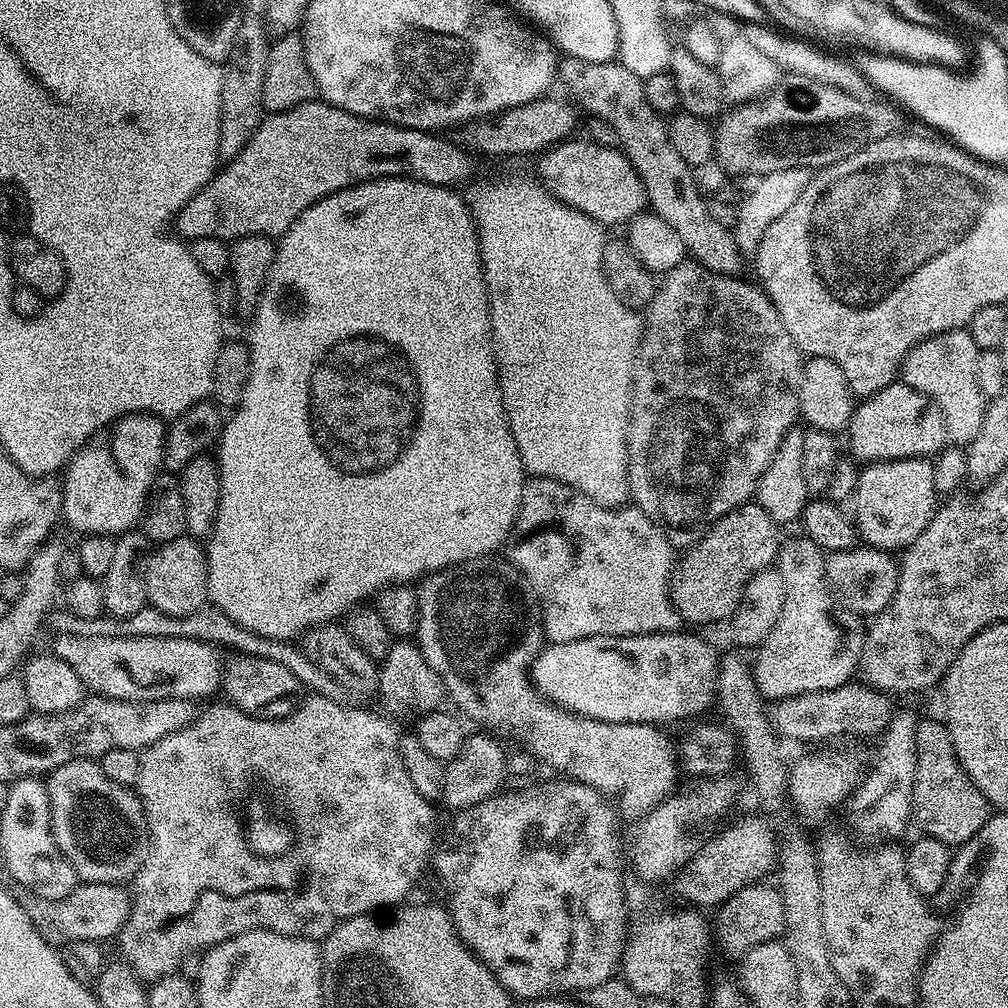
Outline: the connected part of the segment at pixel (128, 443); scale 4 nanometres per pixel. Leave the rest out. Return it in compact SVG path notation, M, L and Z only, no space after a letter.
M133 414L130 416L122 416L114 424L103 428L101 432L97 432L66 465L66 471L62 476L62 487L64 490L64 510L62 513L63 519L68 519L68 524L72 528L77 528L80 534L87 534L90 536L111 536L115 537L117 534L126 532L137 527L140 519L140 513L144 510L144 499L148 496L150 486L154 482L154 478L160 475L162 465L164 463L164 438L166 435L166 424L159 416L151 414Z

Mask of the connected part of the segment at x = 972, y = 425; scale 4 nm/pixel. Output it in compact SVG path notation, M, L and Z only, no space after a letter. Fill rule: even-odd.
M955 328L931 336L910 350L904 359L902 380L926 398L932 399L945 416L947 439L956 446L967 446L982 430L986 398L978 386L978 358L981 349L974 342L971 331Z

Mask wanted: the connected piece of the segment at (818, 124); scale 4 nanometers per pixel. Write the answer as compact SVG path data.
M788 84L788 88L777 85L768 95L748 103L739 103L731 110L725 111L715 125L716 155L715 159L728 172L736 176L759 178L774 174L774 170L791 168L811 168L823 170L831 164L837 164L847 156L862 150L867 144L878 142L887 136L895 136L901 131L905 113L895 103L860 104L860 100L848 100L832 88L820 88L820 84Z

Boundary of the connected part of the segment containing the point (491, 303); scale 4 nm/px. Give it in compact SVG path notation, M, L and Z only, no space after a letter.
M535 179L532 180L500 180L497 184L492 185L473 183L467 189L469 192L466 192L468 209L472 211L472 217L476 220L476 233L480 239L480 265L484 271L484 281L488 287L488 313L490 314L490 322L492 323L492 348L496 352L496 369L498 370L498 378L500 379L500 393L504 399L504 412L508 416L508 425L514 434L514 442L518 446L518 454L522 458L522 466L529 477L545 476L551 480L569 484L569 486L577 488L582 494L586 494L594 502L598 502L602 506L618 508L627 505L630 500L630 493L628 491L628 415L630 414L630 402L632 401L632 371L634 370L634 362L636 361L636 351L640 345L642 316L637 309L628 308L624 305L614 294L614 290L610 290L610 286L606 282L606 274L602 266L602 250L604 249L606 239L606 233L604 233L606 232L605 225L599 224L594 218L590 218L570 206L566 206L558 198L554 198L543 184L537 182Z

